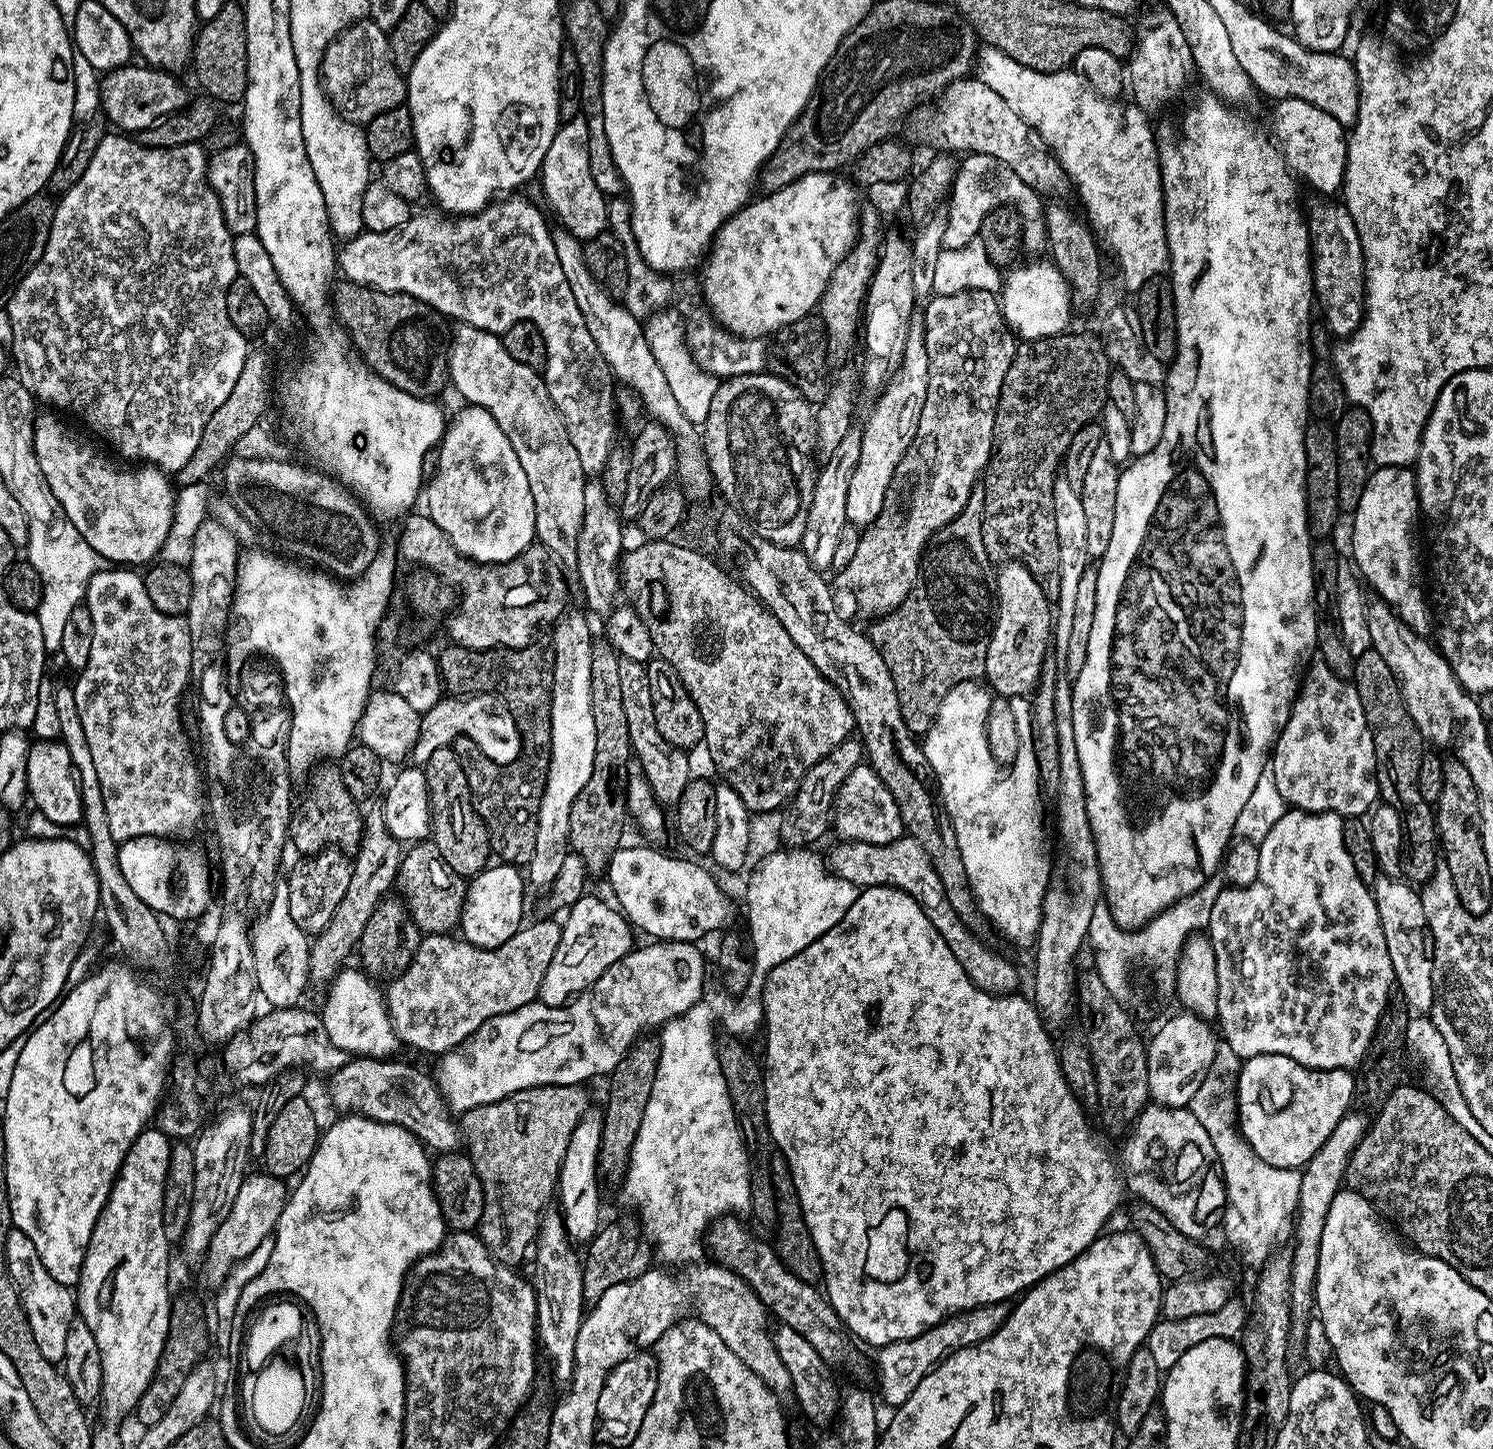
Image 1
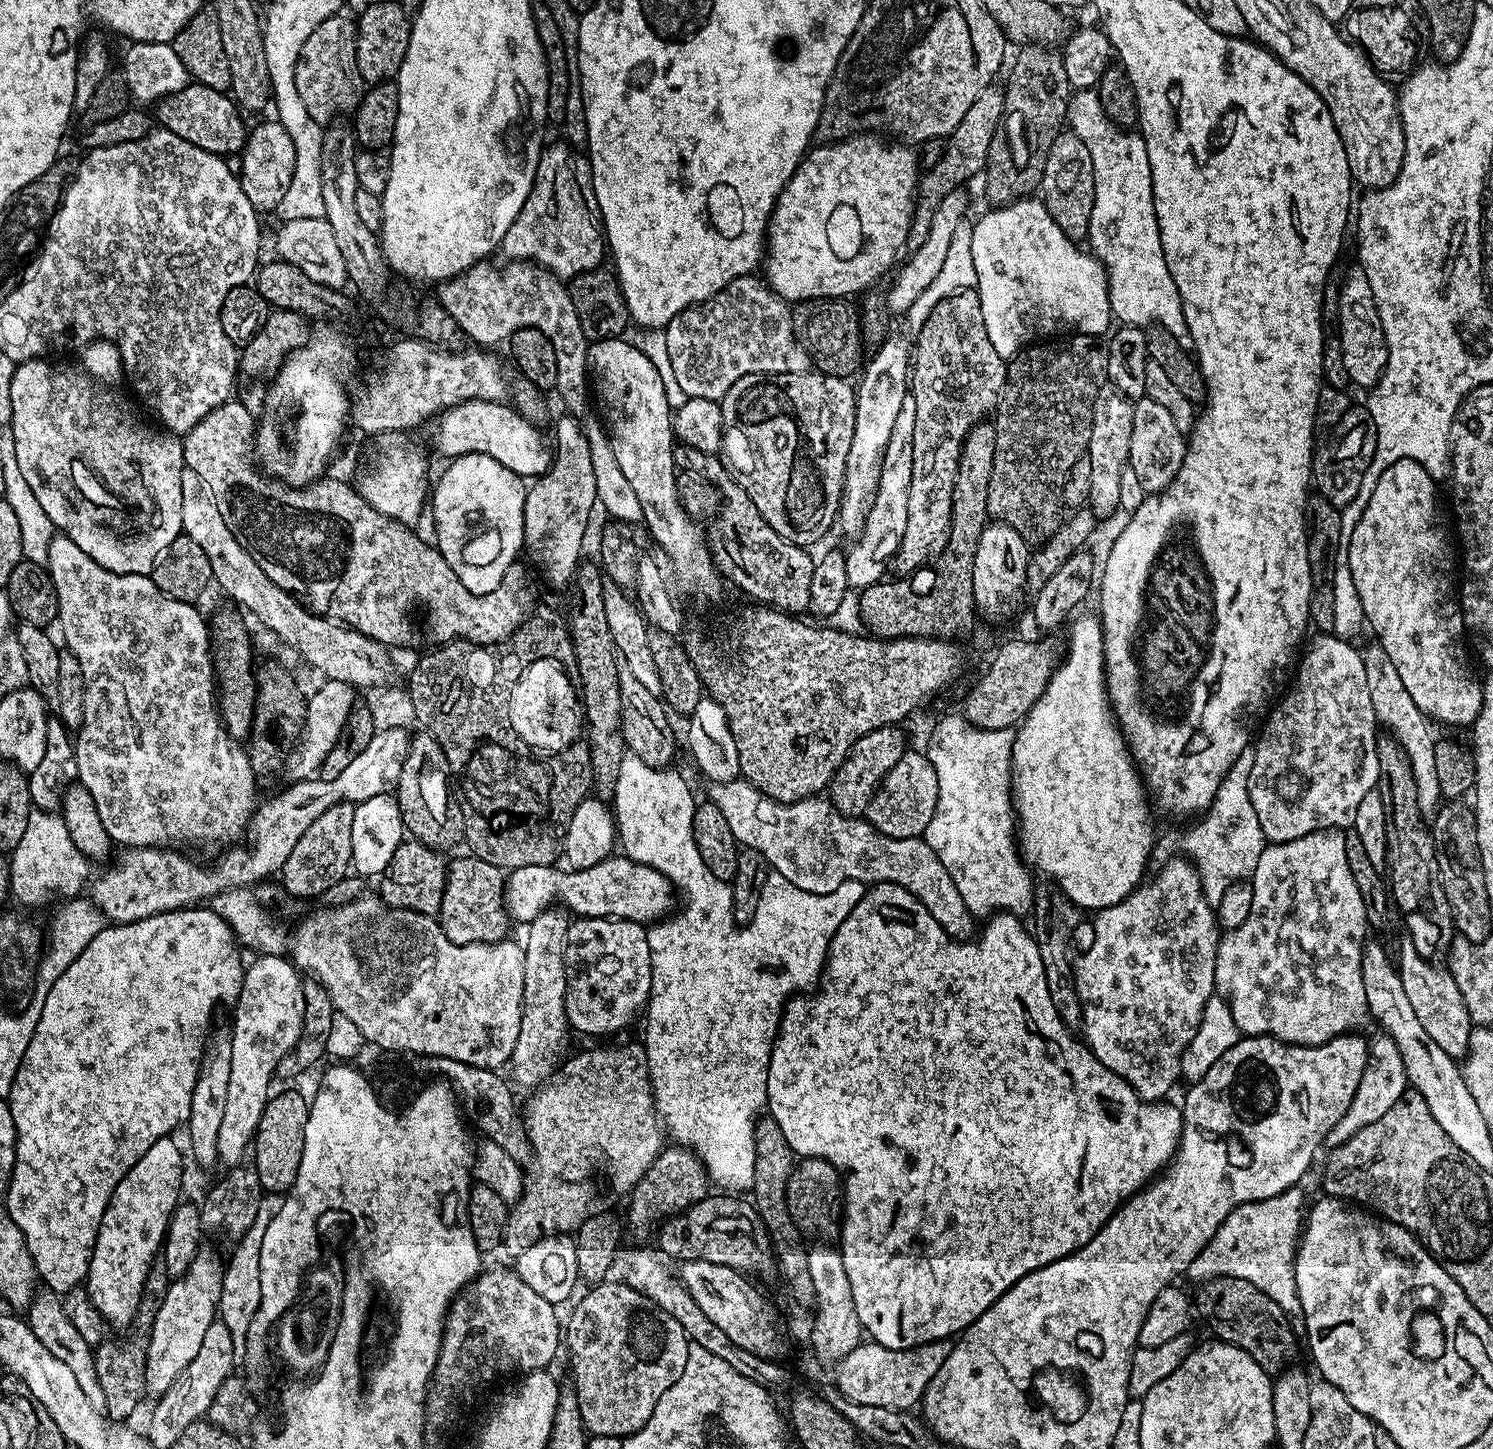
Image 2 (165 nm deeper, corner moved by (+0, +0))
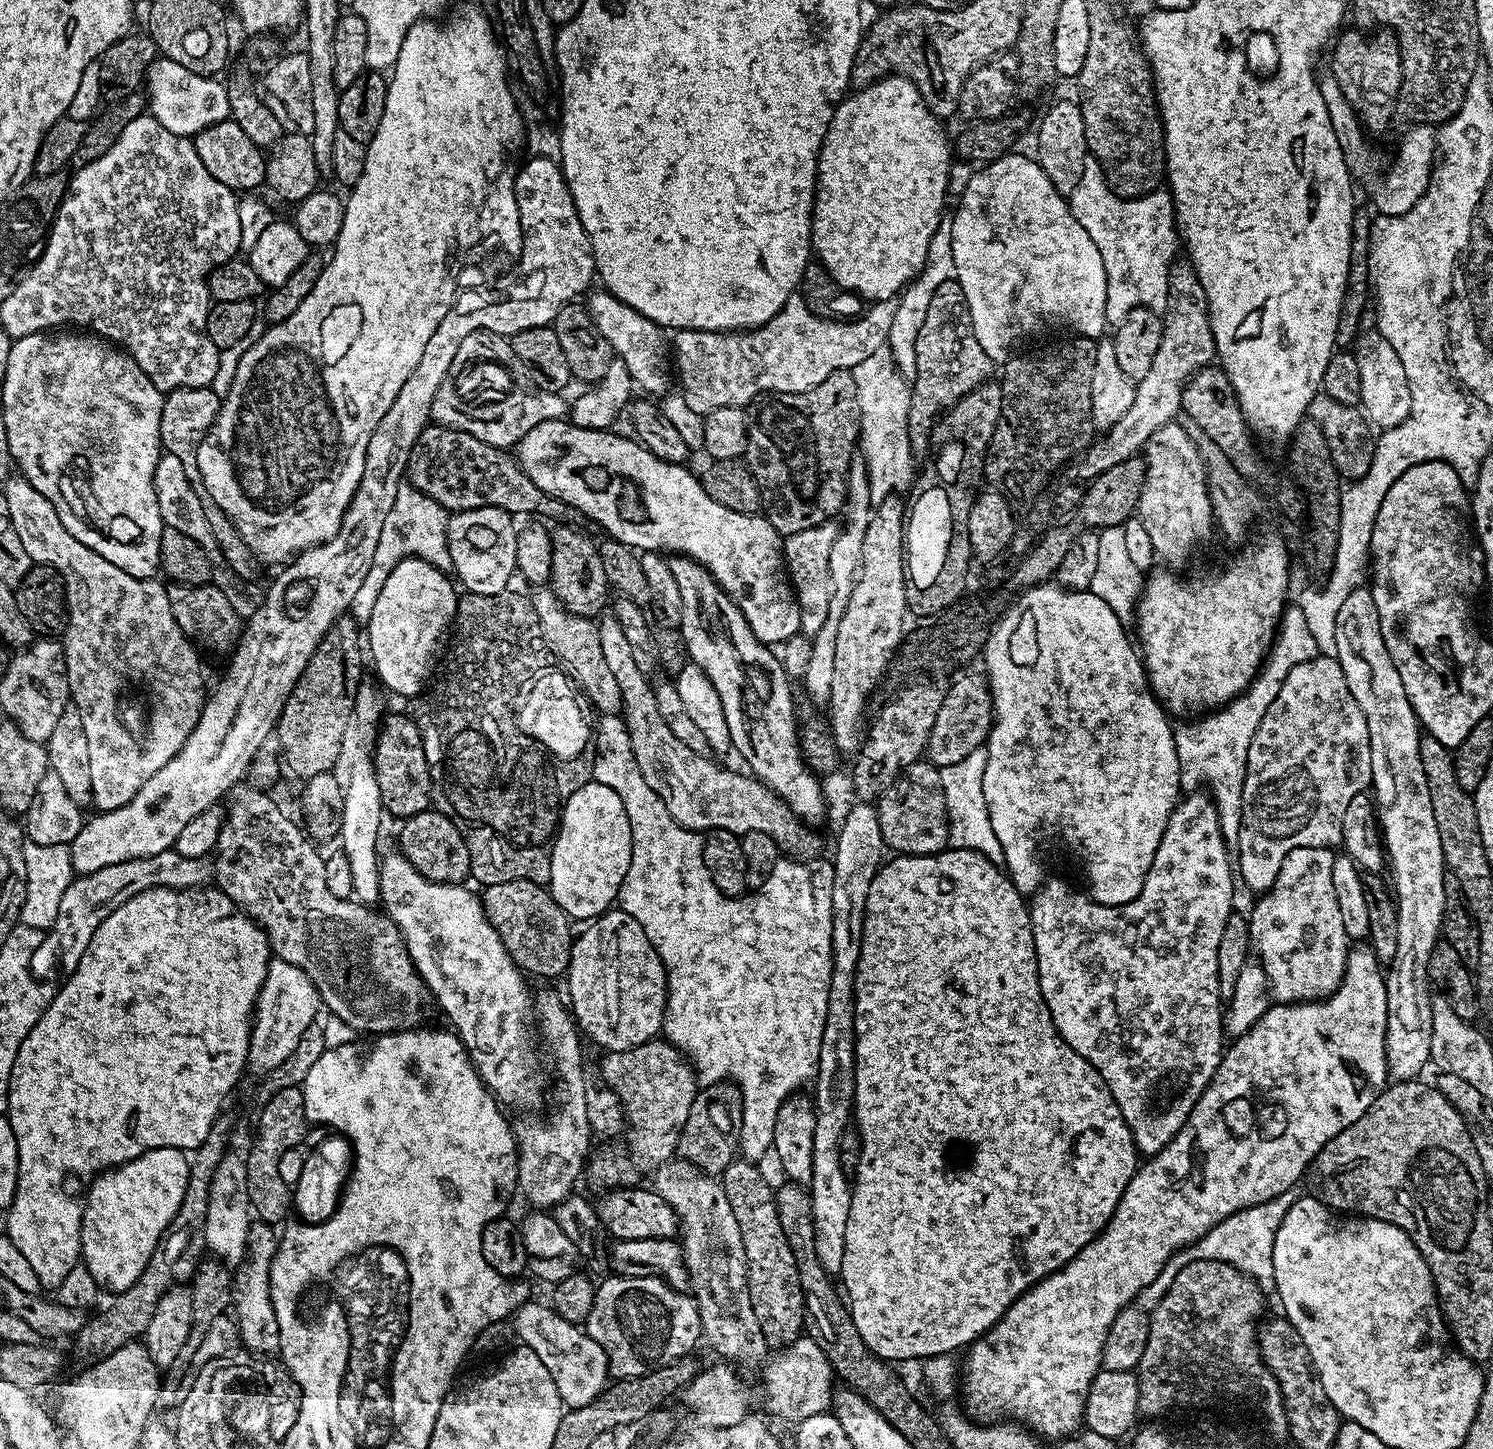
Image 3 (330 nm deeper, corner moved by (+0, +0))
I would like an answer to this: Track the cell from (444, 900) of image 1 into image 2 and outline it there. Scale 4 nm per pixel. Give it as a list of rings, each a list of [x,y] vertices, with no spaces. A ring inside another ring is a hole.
[[[473,854],[448,864],[448,882],[438,909],[440,928],[455,944],[493,944],[509,935],[510,917],[504,905],[506,872]]]

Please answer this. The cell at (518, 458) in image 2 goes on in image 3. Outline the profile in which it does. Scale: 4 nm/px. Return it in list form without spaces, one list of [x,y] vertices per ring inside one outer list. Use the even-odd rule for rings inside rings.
[[[567,419],[547,420],[538,426],[534,426],[534,430],[530,430],[530,434],[526,434],[520,439],[518,445],[518,461],[521,470],[529,476],[530,480],[538,486],[539,490],[544,492],[545,497],[561,500],[564,504],[569,504],[572,508],[577,508],[584,516],[589,516],[596,524],[601,524],[605,528],[607,535],[611,539],[616,540],[626,547],[639,550],[641,553],[658,552],[661,554],[669,554],[668,552],[676,552],[681,557],[689,560],[695,560],[697,564],[703,564],[708,569],[709,574],[716,580],[716,583],[724,589],[724,593],[740,607],[741,614],[746,618],[746,622],[750,626],[750,630],[754,634],[754,638],[758,638],[761,644],[769,646],[783,646],[788,639],[800,632],[800,607],[796,601],[796,591],[792,589],[792,581],[788,579],[788,573],[784,566],[784,550],[782,547],[782,537],[776,528],[768,521],[767,516],[757,514],[755,516],[747,516],[746,514],[738,514],[734,510],[726,510],[726,506],[722,506],[718,502],[714,502],[714,498],[710,498],[710,494],[706,494],[701,477],[696,476],[692,472],[687,472],[684,464],[670,464],[666,461],[658,459],[650,450],[635,439],[629,438],[627,435],[615,436],[615,431],[600,431],[598,429],[582,429],[572,424]]]

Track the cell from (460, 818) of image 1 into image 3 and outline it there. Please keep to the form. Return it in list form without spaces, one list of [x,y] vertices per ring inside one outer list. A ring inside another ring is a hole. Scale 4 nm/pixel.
[[[411,715],[383,717],[374,737],[376,777],[383,811],[392,816],[407,818],[419,812],[429,811],[428,799],[434,792],[431,774],[428,772],[426,754],[419,728]]]

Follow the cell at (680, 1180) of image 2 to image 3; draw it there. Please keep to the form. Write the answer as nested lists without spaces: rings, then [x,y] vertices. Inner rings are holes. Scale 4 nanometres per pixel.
[[[735,1084],[703,1085],[697,1091],[690,1106],[690,1118],[686,1118],[686,1126],[682,1126],[682,1134],[678,1138],[676,1150],[679,1159],[692,1164],[705,1176],[719,1177],[737,1159],[743,1117],[742,1094]]]

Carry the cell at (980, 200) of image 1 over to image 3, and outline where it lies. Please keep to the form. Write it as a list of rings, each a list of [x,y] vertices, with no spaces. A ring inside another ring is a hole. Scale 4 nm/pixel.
[[[795,292],[783,304],[782,310],[760,328],[735,333],[679,329],[672,338],[672,360],[678,384],[680,380],[679,393],[689,409],[702,417],[718,409],[749,407],[748,404],[760,395],[805,393],[821,385],[832,373],[853,370],[878,347],[887,344],[896,305],[893,299],[875,301],[858,322],[827,320],[814,315],[806,306],[804,297]]]

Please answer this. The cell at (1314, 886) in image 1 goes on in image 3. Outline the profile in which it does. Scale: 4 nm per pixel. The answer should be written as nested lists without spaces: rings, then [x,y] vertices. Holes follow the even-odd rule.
[[[1296,848],[1286,854],[1282,870],[1278,870],[1278,878],[1274,878],[1274,886],[1255,901],[1255,908],[1248,916],[1252,952],[1265,971],[1268,990],[1275,1003],[1295,1004],[1324,1000],[1327,996],[1333,996],[1344,981],[1350,941],[1346,926],[1342,926],[1338,898],[1334,898],[1333,866],[1334,852],[1331,848]]]

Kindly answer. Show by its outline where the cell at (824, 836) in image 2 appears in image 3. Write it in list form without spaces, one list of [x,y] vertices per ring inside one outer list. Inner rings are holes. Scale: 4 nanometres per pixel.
[[[605,615],[598,627],[602,654],[606,654],[606,666],[610,666],[610,674],[614,674],[618,680],[622,719],[630,734],[630,746],[638,762],[638,770],[642,770],[642,778],[646,778],[650,790],[662,798],[666,810],[670,810],[674,819],[683,828],[701,834],[713,828],[737,834],[761,832],[769,836],[784,854],[795,853],[792,852],[795,848],[810,847],[812,836],[808,832],[811,831],[761,780],[743,771],[731,772],[728,768],[719,768],[708,756],[694,754],[694,750],[682,746],[682,742],[674,738],[670,726],[666,726],[666,722],[662,722],[662,714],[658,714],[656,694],[649,677],[638,670],[638,666],[634,666],[630,642],[626,642],[626,634],[622,634],[622,626],[618,626],[616,617]]]

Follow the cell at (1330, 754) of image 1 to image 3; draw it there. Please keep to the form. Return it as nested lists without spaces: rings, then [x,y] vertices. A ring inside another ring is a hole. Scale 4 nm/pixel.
[[[1317,655],[1312,660],[1294,666],[1287,674],[1277,697],[1270,704],[1265,717],[1258,723],[1253,741],[1250,742],[1249,760],[1246,762],[1246,776],[1242,790],[1241,824],[1235,851],[1240,852],[1238,876],[1244,879],[1243,887],[1253,894],[1263,894],[1274,886],[1274,878],[1278,878],[1278,870],[1282,870],[1282,862],[1286,854],[1296,848],[1331,848],[1335,849],[1342,841],[1342,818],[1346,815],[1346,806],[1355,796],[1361,795],[1372,783],[1372,767],[1370,766],[1370,730],[1366,726],[1366,714],[1362,714],[1362,706],[1354,702],[1354,694],[1350,694],[1350,686],[1346,686],[1346,674],[1342,674],[1342,666],[1334,657]]]

